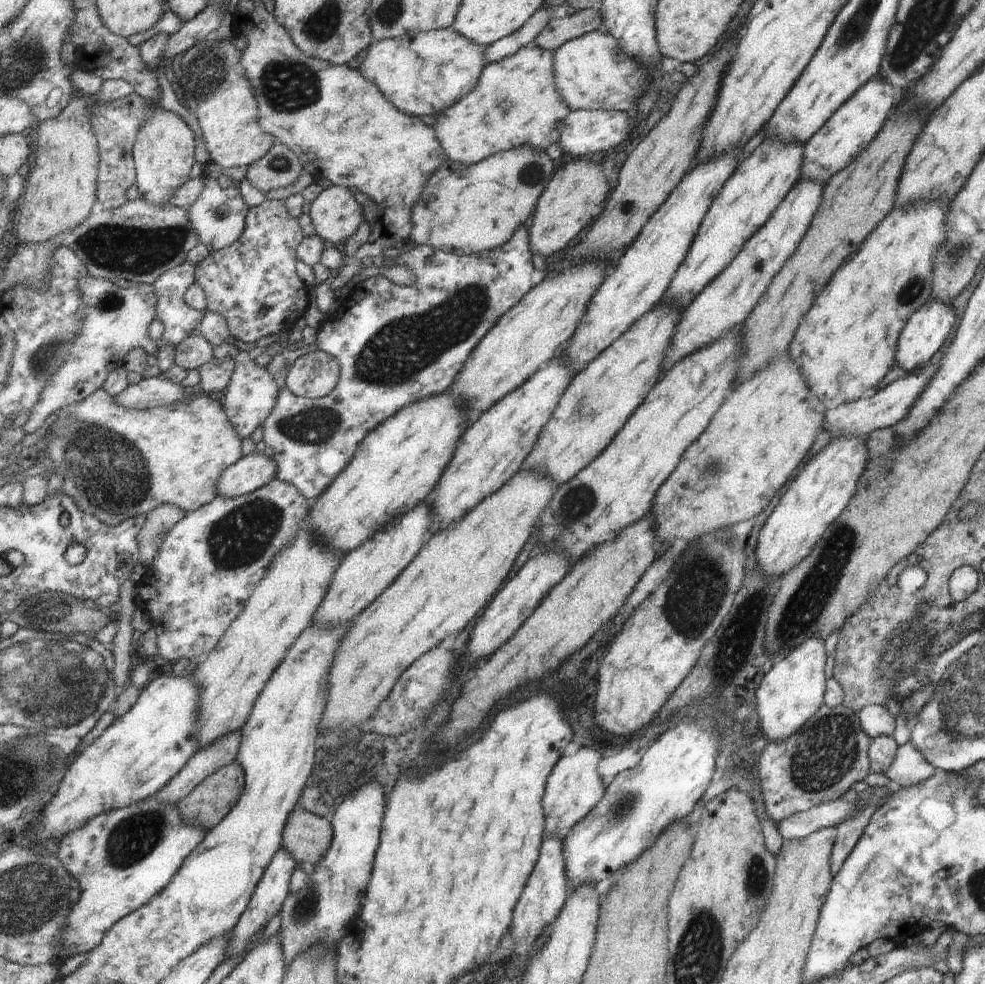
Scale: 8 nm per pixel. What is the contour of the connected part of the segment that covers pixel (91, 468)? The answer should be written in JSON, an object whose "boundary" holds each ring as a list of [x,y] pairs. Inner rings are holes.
{"boundary":[[[100,389],[85,401],[74,403],[62,409],[45,428],[49,434],[48,445],[44,448],[43,452],[48,464],[55,469],[55,474],[65,478],[65,484],[60,488],[63,494],[69,496],[76,503],[76,506],[81,511],[84,511],[84,514],[95,516],[100,522],[111,527],[120,526],[127,522],[129,518],[135,518],[139,514],[153,512],[156,508],[169,504],[183,508],[186,513],[207,506],[221,494],[220,487],[217,486],[217,481],[221,480],[221,474],[245,456],[243,455],[243,450],[241,450],[241,441],[243,439],[241,438],[241,434],[233,426],[232,420],[229,418],[227,412],[225,412],[224,405],[212,400],[210,395],[190,395],[189,400],[177,402],[177,404],[171,404],[171,406],[161,406],[147,410],[127,410],[127,408],[120,406],[120,403],[115,397],[109,395],[104,389]]]}

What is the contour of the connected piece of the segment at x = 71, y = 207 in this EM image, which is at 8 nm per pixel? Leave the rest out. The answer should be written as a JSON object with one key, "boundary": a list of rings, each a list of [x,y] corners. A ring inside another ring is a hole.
{"boundary":[[[77,91],[59,118],[35,124],[35,162],[23,189],[19,221],[13,238],[20,246],[43,244],[64,232],[73,232],[99,208],[98,177],[100,142],[93,132],[92,114],[97,105],[92,95]]]}

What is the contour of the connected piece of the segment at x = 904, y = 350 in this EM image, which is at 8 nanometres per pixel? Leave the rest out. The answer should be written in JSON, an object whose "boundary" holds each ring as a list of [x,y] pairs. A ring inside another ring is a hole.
{"boundary":[[[928,299],[913,314],[909,315],[905,326],[901,329],[896,340],[894,365],[904,372],[921,367],[929,362],[929,359],[945,342],[945,338],[951,334],[955,322],[955,312],[948,304]]]}

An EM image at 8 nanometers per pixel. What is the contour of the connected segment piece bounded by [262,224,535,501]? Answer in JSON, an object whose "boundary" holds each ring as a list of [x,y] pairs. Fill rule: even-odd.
{"boundary":[[[525,224],[517,230],[517,234],[513,234],[513,238],[510,238],[505,246],[501,246],[501,248],[497,250],[490,250],[479,254],[457,256],[457,254],[451,254],[448,251],[437,250],[435,247],[417,245],[392,261],[385,259],[383,265],[387,268],[389,268],[392,263],[409,266],[409,268],[413,270],[413,274],[415,274],[415,284],[413,284],[413,286],[399,286],[399,284],[391,282],[389,278],[382,275],[369,277],[361,281],[355,285],[351,294],[343,299],[341,305],[333,312],[330,312],[328,316],[326,316],[326,319],[321,322],[317,329],[315,344],[306,345],[295,350],[285,349],[281,354],[275,355],[271,366],[269,366],[267,370],[273,374],[273,378],[275,378],[279,384],[279,398],[277,398],[277,406],[273,409],[273,412],[271,412],[265,419],[265,422],[263,422],[262,430],[264,444],[272,448],[274,451],[273,458],[275,462],[277,462],[277,466],[279,466],[279,468],[277,468],[277,470],[279,470],[279,472],[277,472],[277,479],[291,483],[297,487],[297,490],[300,490],[301,494],[315,501],[340,477],[341,472],[345,470],[345,467],[352,461],[352,458],[356,456],[356,450],[369,433],[372,433],[378,426],[381,426],[383,422],[387,422],[389,418],[393,418],[395,414],[399,414],[401,410],[405,410],[405,406],[413,406],[415,402],[421,402],[421,400],[425,400],[425,398],[433,398],[433,396],[437,396],[437,394],[447,393],[452,384],[456,382],[457,374],[463,370],[463,366],[468,362],[469,357],[472,356],[472,352],[477,348],[477,345],[480,344],[492,328],[495,328],[495,325],[501,318],[503,318],[513,306],[517,306],[517,304],[523,300],[523,297],[535,286],[535,284],[533,284],[533,272],[535,272],[535,268],[533,268],[532,262],[535,252],[532,250],[531,244],[529,244],[529,231],[529,224]],[[316,350],[325,351],[337,358],[341,366],[341,378],[339,379],[337,388],[335,388],[331,394],[328,394],[322,399],[307,399],[293,394],[293,392],[285,386],[285,382],[293,364],[302,356],[310,352],[315,352]]]}

